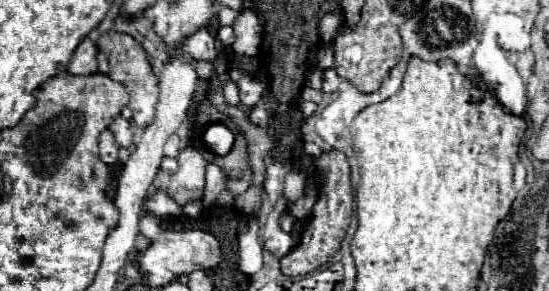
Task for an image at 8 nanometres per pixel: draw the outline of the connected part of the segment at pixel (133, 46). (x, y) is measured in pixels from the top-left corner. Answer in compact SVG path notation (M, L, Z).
M116 33L116 35L102 35L98 39L98 47L100 51L108 53L108 61L110 61L110 77L114 81L120 81L126 85L128 93L130 93L130 103L128 107L134 111L132 121L140 127L146 129L152 121L154 121L154 111L156 111L156 103L158 103L158 77L152 71L150 65L150 57L146 55L146 51L136 43L134 37L126 35L126 33Z

